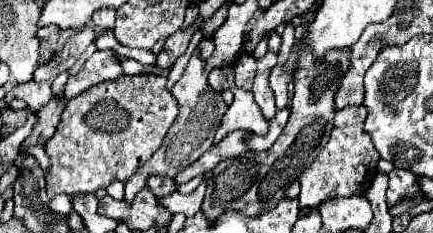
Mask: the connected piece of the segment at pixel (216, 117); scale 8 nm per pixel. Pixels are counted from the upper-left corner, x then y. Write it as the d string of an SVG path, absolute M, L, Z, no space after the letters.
M198 50L188 60L188 66L182 74L182 78L172 88L172 94L174 94L174 98L180 106L178 118L174 120L170 132L166 134L166 140L162 142L162 148L158 148L158 152L154 152L154 156L132 176L130 182L126 182L126 196L124 196L126 202L132 202L136 198L136 194L142 188L146 188L148 178L152 178L152 176L174 178L180 170L194 164L212 146L214 134L216 134L216 130L220 126L220 120L226 112L226 104L224 104L220 92L216 92L208 84L208 78L206 78L206 72L204 72L204 60L198 58Z

